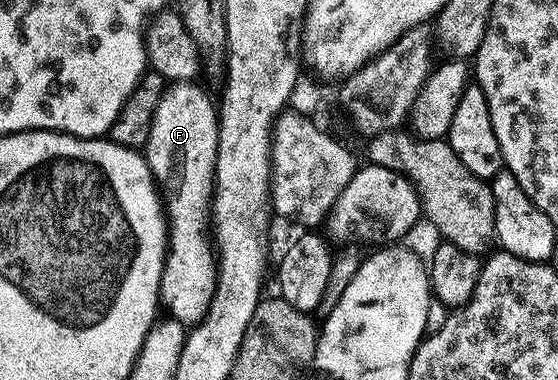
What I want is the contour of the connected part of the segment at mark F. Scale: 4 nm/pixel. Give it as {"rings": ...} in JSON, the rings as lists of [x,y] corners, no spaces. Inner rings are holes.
{"rings":[[[175,82],[165,90],[162,101],[158,103],[158,113],[154,113],[154,125],[150,125],[150,137],[146,148],[148,167],[152,170],[152,178],[156,180],[166,204],[168,221],[168,249],[164,256],[164,269],[160,282],[160,301],[171,318],[185,325],[195,325],[208,312],[208,302],[212,299],[212,291],[216,287],[217,262],[211,244],[206,243],[202,231],[206,227],[209,214],[209,201],[216,169],[216,145],[218,133],[218,111],[208,100],[208,95],[200,87],[191,82]]]}

